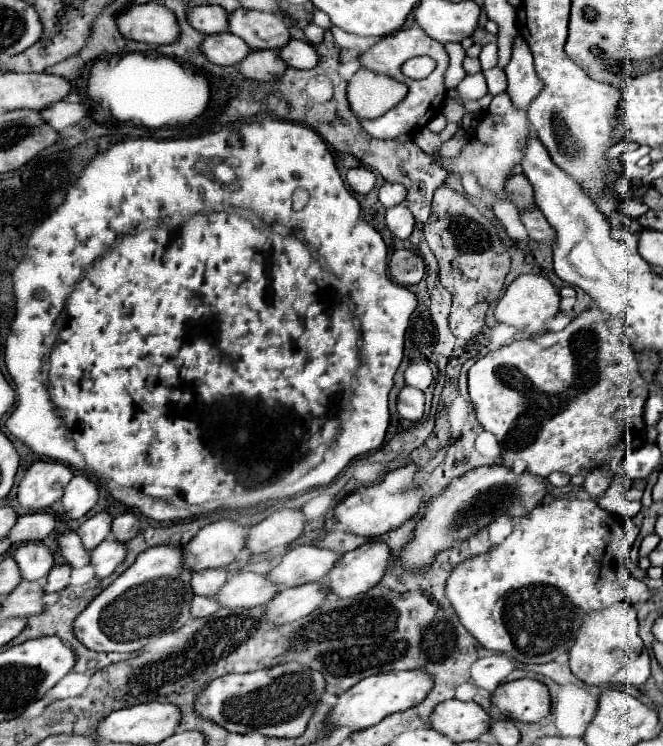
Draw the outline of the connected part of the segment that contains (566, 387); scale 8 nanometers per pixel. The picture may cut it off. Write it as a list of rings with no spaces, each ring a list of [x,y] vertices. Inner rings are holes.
[[[589,308],[561,332],[515,340],[513,344],[479,358],[469,368],[469,396],[475,404],[477,420],[485,430],[495,434],[497,442],[505,450],[501,452],[505,466],[523,460],[527,464],[527,472],[541,478],[547,478],[553,472],[587,476],[597,466],[609,466],[613,472],[611,484],[605,494],[597,498],[597,504],[603,510],[625,518],[635,518],[639,514],[641,502],[625,498],[625,490],[633,488],[635,480],[615,474],[617,466],[611,464],[621,462],[629,450],[637,450],[637,446],[647,442],[645,422],[641,418],[647,400],[647,382],[639,374],[637,362],[631,356],[631,348],[611,336],[603,312]]]

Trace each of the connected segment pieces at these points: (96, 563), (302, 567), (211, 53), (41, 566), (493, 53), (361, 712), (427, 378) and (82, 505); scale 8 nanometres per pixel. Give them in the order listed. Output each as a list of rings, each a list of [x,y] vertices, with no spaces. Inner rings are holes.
[[[115,538],[103,540],[95,550],[91,550],[91,564],[95,568],[97,578],[107,578],[113,570],[125,560],[127,546],[119,544]]]
[[[297,546],[283,556],[281,564],[269,572],[269,578],[283,588],[319,582],[339,560],[341,554],[329,548]]]
[[[231,32],[225,34],[211,34],[203,40],[201,52],[219,66],[237,66],[249,52],[251,48],[245,46],[243,38],[237,38]]]
[[[25,542],[21,544],[15,554],[13,554],[15,562],[19,564],[21,576],[25,580],[41,580],[49,574],[49,570],[55,564],[53,552],[49,546],[45,546],[43,542]]]
[[[487,44],[487,46],[483,46],[483,50],[481,50],[481,54],[479,54],[479,60],[481,60],[483,70],[489,70],[489,68],[497,66],[497,44]]]
[[[423,670],[385,672],[385,674],[369,676],[339,696],[339,702],[335,704],[333,712],[329,714],[329,724],[331,726],[349,726],[353,730],[369,728],[369,726],[381,722],[389,714],[405,712],[405,710],[417,706],[419,702],[425,700],[425,696],[431,692],[431,688],[433,688],[433,678],[429,678],[429,674],[425,674]]]
[[[409,364],[409,368],[405,370],[405,382],[407,386],[425,390],[433,380],[433,372],[427,364]]]
[[[77,474],[67,484],[61,502],[63,502],[63,506],[71,518],[81,518],[97,504],[97,498],[99,498],[97,484],[93,480],[89,480],[87,476]]]

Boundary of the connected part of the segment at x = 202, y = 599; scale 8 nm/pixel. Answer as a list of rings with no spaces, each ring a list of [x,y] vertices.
[[[193,596],[193,602],[191,602],[191,614],[195,618],[203,618],[203,616],[211,616],[213,612],[217,612],[221,606],[217,606],[217,600],[215,598],[209,598],[209,596]]]

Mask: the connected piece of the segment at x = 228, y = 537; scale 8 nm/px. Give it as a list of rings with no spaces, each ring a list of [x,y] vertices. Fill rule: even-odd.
[[[231,518],[203,526],[197,536],[183,546],[185,568],[197,572],[229,566],[245,550],[245,534],[249,534],[249,526]]]

